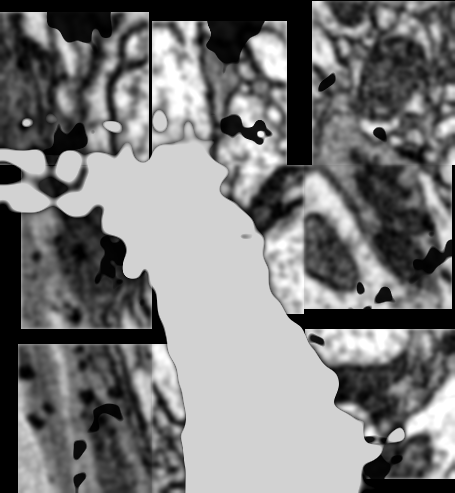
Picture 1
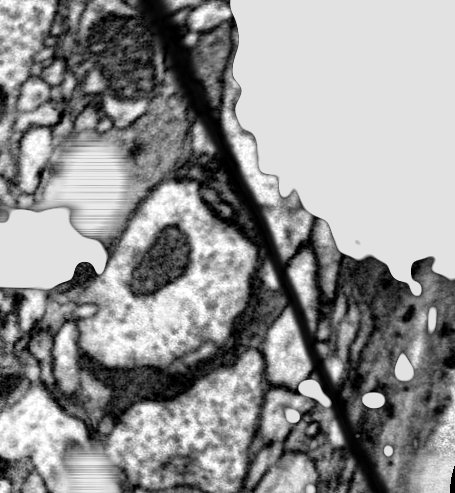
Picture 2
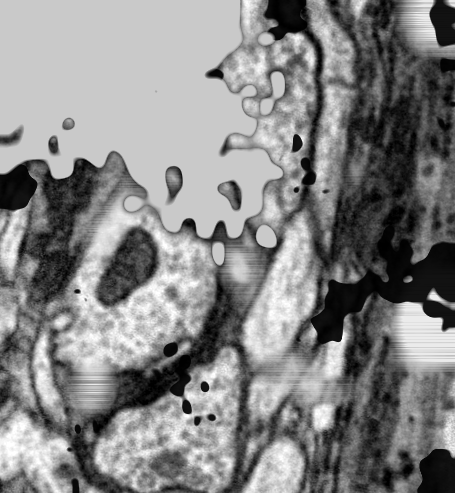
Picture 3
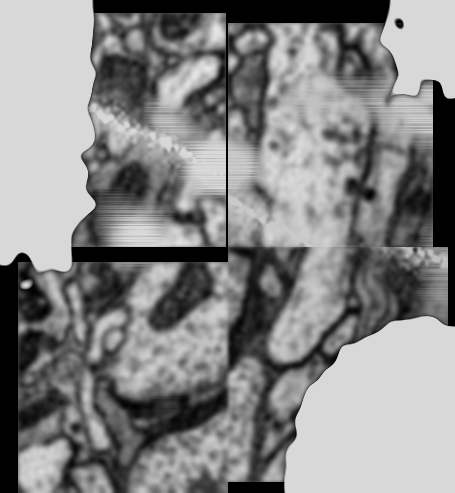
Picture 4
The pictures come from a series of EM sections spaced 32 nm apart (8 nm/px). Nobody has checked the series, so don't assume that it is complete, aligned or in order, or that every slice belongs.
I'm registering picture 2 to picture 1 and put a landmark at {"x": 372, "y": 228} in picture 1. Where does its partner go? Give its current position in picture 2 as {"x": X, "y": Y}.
{"x": 111, "y": 237}

